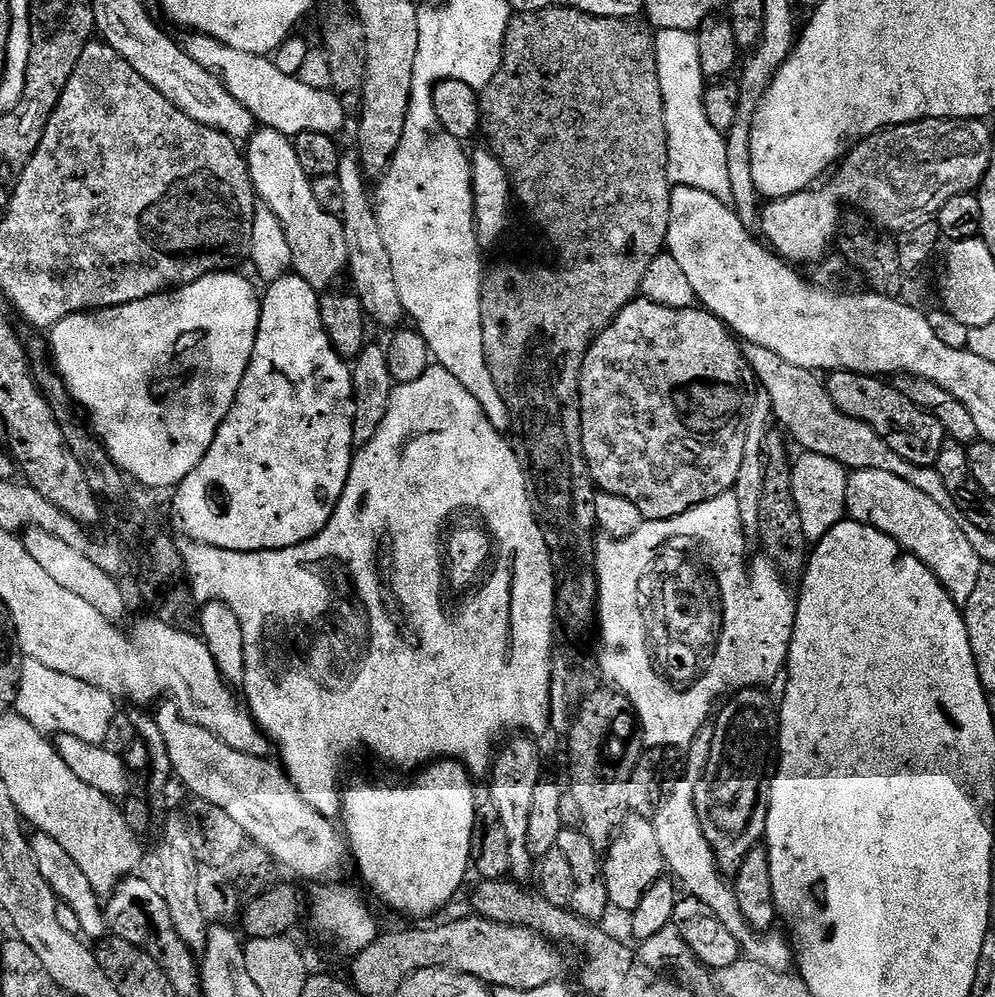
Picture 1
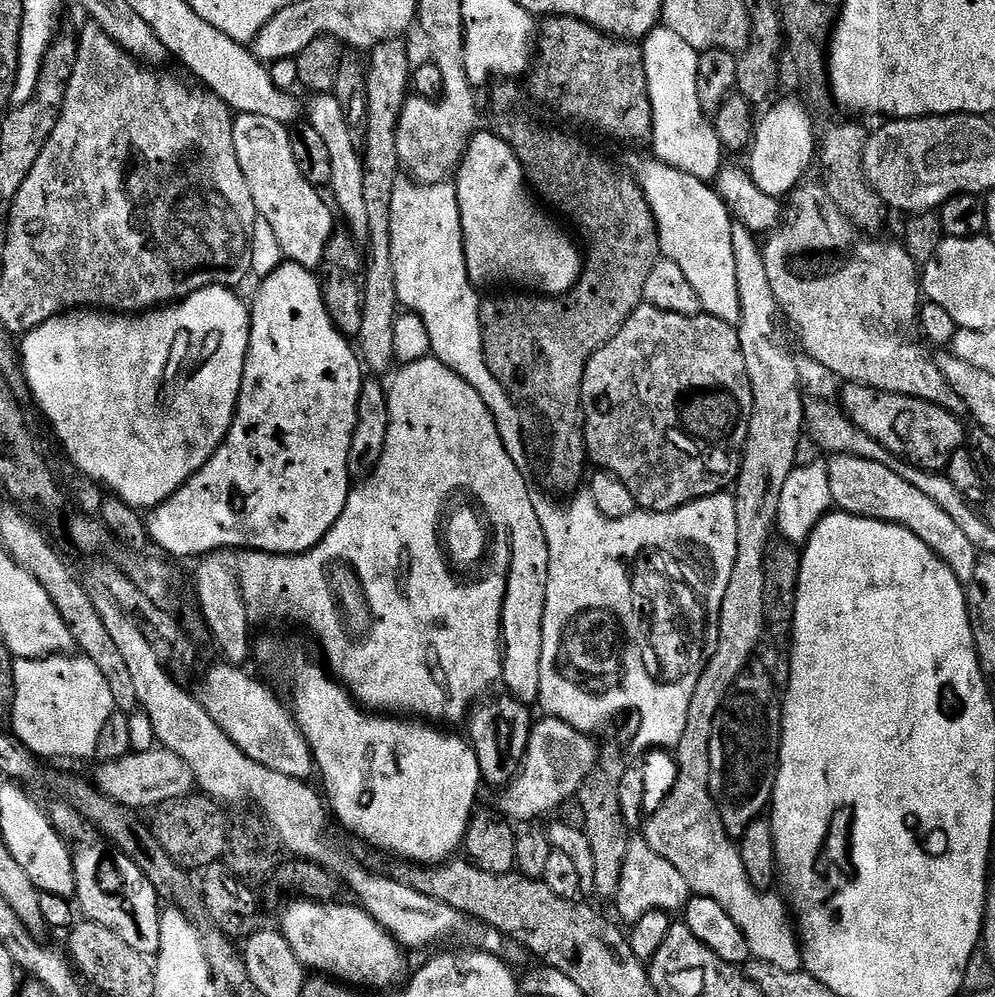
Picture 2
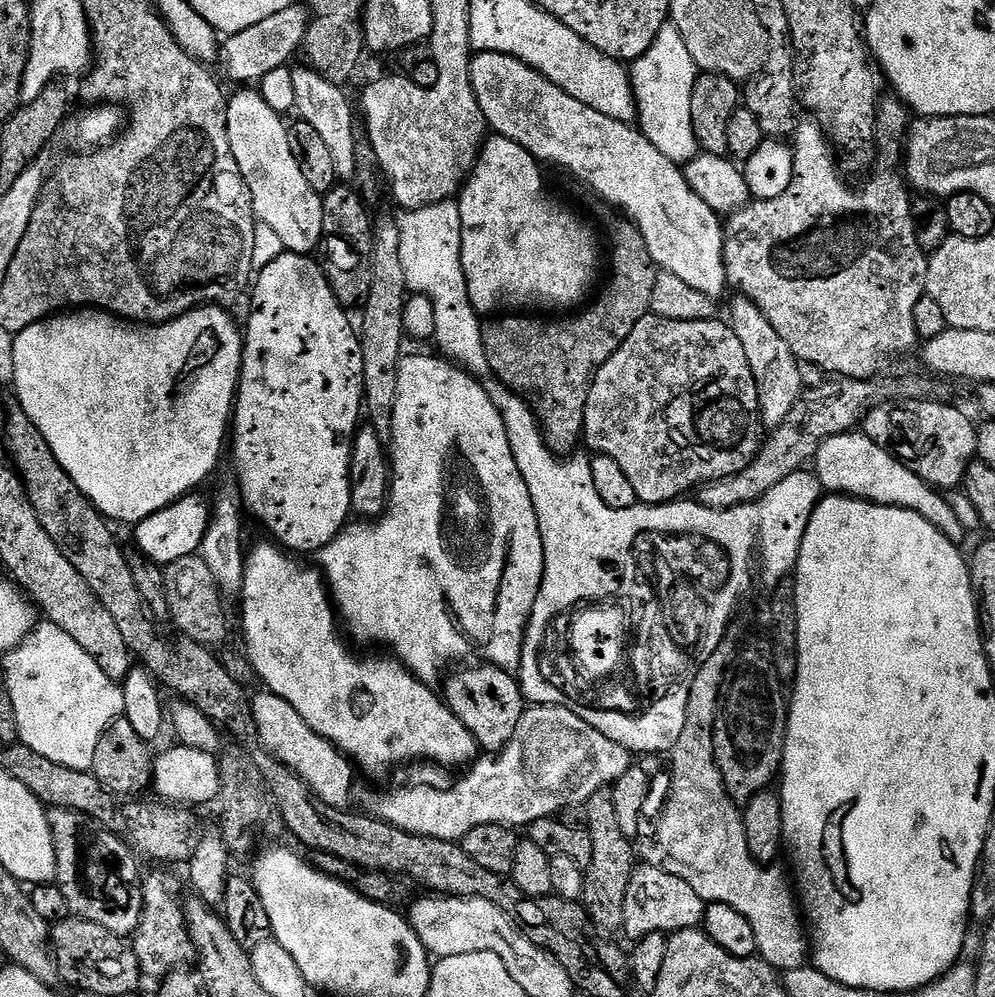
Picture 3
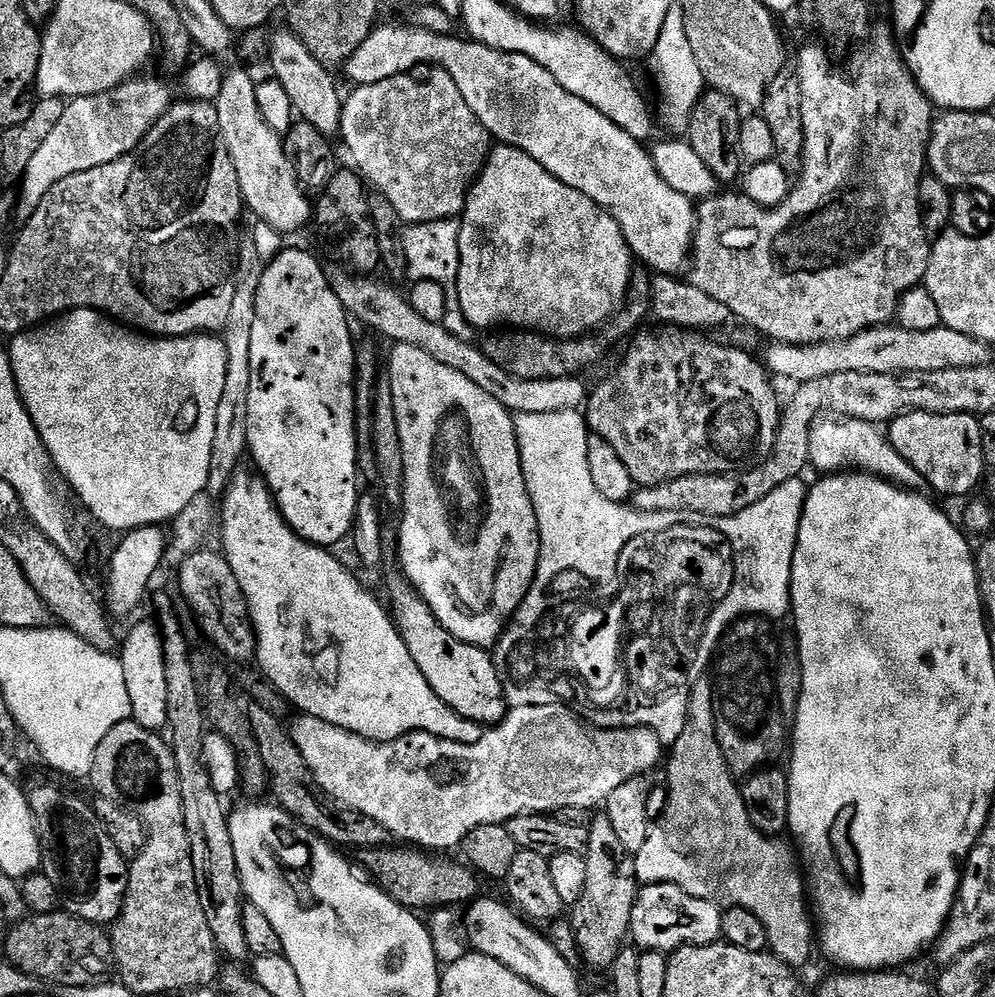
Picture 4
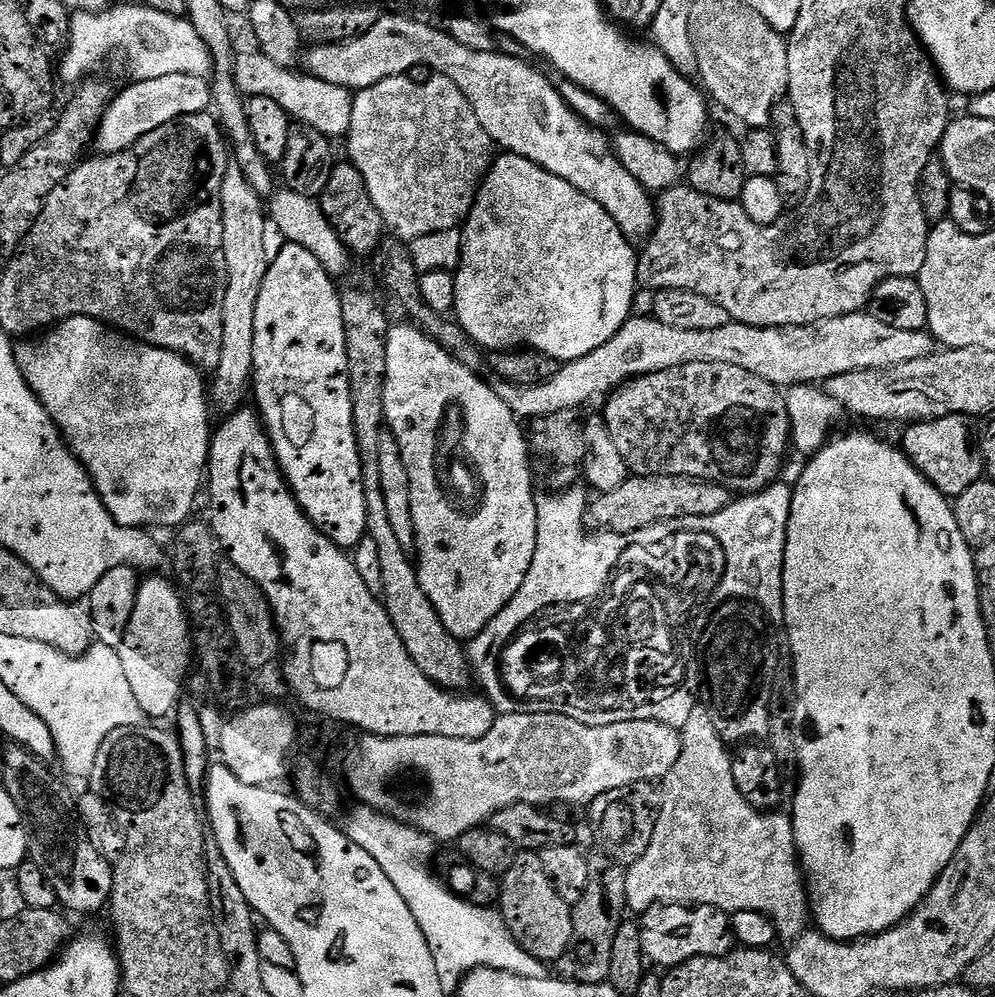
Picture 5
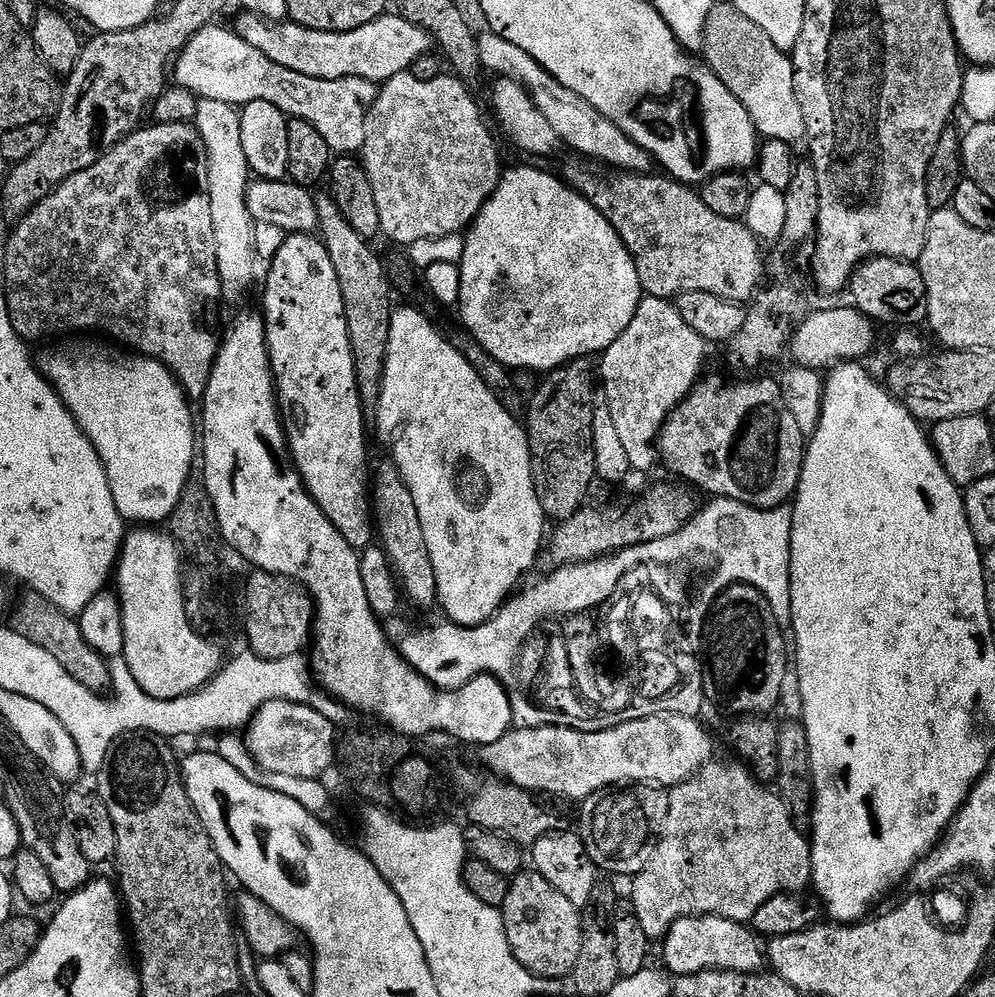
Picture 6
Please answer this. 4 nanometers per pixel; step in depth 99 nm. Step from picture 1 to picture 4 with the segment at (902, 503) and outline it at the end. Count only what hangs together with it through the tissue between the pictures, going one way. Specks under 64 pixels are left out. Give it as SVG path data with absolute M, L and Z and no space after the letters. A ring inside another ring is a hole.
M824 418L808 429L808 462L820 474L839 474L849 470L867 472L870 476L879 476L900 485L902 488L923 493L926 485L922 474L894 450L888 437L877 425L865 420L849 420L847 418Z

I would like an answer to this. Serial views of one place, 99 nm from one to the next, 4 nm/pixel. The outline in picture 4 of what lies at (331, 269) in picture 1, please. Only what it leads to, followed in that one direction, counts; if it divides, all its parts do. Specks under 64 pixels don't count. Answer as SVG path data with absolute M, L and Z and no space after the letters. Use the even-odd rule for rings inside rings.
M240 68L225 75L222 90L214 101L218 110L218 126L226 142L230 162L234 162L247 211L253 212L259 223L269 224L274 226L274 230L289 234L306 227L308 220L310 224L314 208L310 200L308 204L309 197L294 174L294 166L290 166L290 158L286 158L281 133L270 130L270 126L266 126L266 118L262 118L262 110L258 110L256 85L257 81L251 80Z

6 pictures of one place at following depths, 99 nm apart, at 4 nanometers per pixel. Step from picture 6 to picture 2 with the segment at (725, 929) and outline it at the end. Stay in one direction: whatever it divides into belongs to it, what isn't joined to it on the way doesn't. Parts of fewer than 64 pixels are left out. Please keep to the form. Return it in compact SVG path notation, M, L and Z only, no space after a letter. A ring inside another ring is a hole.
M642 838L629 839L626 858L622 862L622 878L618 886L618 894L614 897L616 912L625 920L628 926L638 922L651 912L667 912L669 914L679 913L688 904L690 889L686 878L658 854Z

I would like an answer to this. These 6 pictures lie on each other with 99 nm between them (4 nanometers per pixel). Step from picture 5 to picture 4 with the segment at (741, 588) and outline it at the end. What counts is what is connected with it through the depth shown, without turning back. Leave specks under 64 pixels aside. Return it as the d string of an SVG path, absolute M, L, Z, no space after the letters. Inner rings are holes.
M801 477L782 482L761 502L756 502L736 515L727 516L724 524L720 524L720 528L732 536L732 544L736 544L740 552L735 553L738 579L735 588L731 590L731 596L728 596L729 600L720 606L718 621L729 621L731 616L763 616L777 622L789 615L792 607L792 563L808 489L804 482Z

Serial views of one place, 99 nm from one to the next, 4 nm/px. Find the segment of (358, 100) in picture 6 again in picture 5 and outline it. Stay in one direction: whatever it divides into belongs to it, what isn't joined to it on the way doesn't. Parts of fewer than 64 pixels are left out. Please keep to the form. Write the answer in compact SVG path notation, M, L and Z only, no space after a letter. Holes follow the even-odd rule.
M147 2L115 4L102 12L72 12L68 47L63 49L61 56L64 57L58 60L58 76L63 83L65 80L76 86L95 77L111 56L124 64L133 81L166 78L166 74L194 74L205 78L213 75L210 50L187 18L162 14L162 10L154 10ZM251 51L245 56L237 55L234 60L236 84L245 97L274 98L282 106L282 110L288 112L293 121L314 126L314 130L322 130L322 134L333 138L347 137L354 97L349 89L342 86L330 86L330 82L320 80L311 74L299 76L299 71L278 66L263 52Z

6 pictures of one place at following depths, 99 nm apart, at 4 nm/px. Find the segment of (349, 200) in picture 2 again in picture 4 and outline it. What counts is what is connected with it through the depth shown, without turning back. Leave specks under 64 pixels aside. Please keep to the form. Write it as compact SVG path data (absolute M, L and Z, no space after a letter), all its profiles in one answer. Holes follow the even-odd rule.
M290 30L276 32L270 36L266 48L266 57L272 63L271 75L279 80L280 85L290 94L290 102L303 123L322 130L329 138L335 137L340 131L340 119L343 114L342 93L336 89L332 81L333 73L306 50L306 46Z

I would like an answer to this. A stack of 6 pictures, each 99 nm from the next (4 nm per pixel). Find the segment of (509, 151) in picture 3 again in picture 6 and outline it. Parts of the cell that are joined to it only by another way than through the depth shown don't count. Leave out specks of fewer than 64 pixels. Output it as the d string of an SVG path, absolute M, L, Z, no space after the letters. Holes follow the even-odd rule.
M512 168L503 173L500 184L492 192L491 198L482 206L464 236L464 256L460 265L460 302L458 313L464 319L466 327L472 331L472 336L497 360L511 370L523 370L533 374L547 374L556 368L561 368L570 360L592 358L592 355L602 354L630 326L634 314L642 299L642 289L638 270L634 266L634 258L630 250L618 238L612 223L591 204L581 192L577 192L571 184L565 182L559 175L551 176L540 168Z

